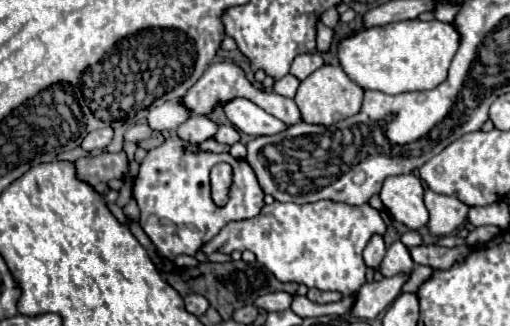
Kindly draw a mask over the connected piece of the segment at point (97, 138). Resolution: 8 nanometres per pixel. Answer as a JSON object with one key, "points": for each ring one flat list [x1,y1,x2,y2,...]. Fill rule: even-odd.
{"points":[[101,128,101,130,97,130,97,132,91,132,91,134,81,142,81,148,83,148,83,150,95,150,95,148,103,150,103,148,111,142,111,138,113,138,113,128]]}

